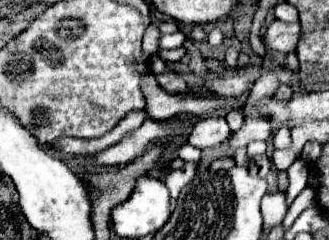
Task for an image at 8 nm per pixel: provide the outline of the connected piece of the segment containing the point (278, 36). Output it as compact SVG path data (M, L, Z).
M272 21L268 29L262 35L262 43L266 51L280 51L280 53L290 53L296 49L300 39L300 25L296 23L284 23L284 21Z

